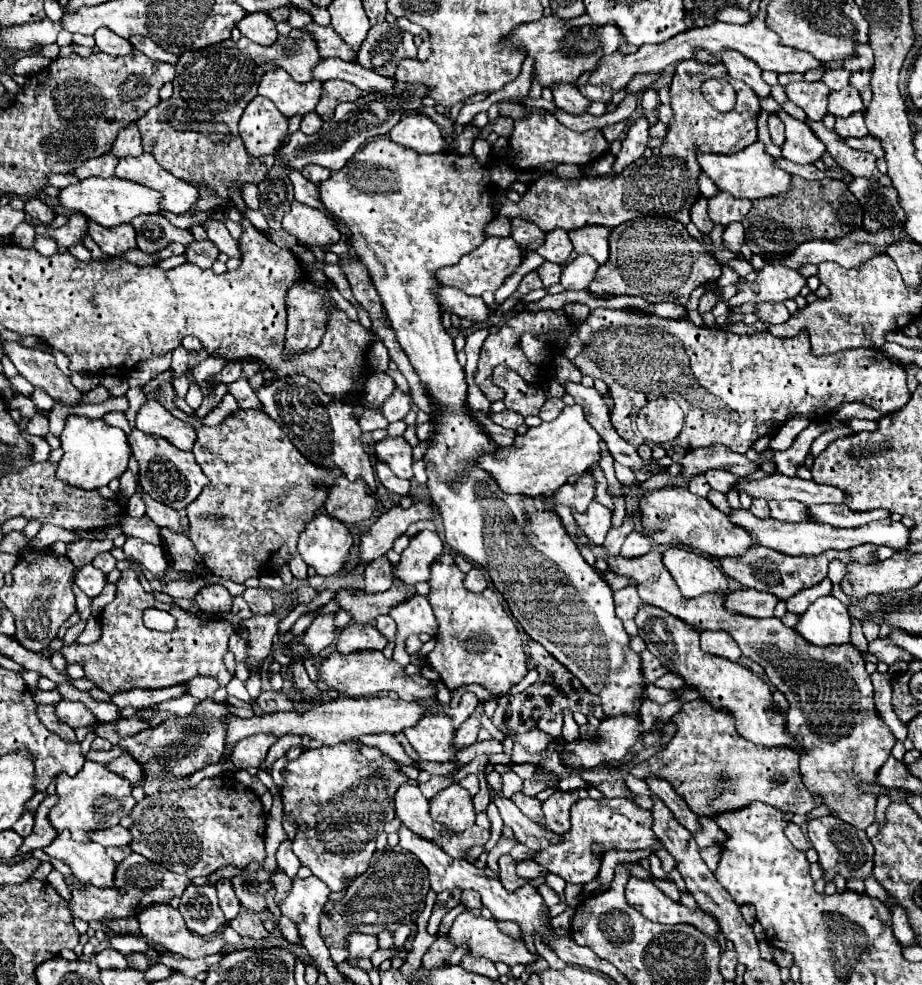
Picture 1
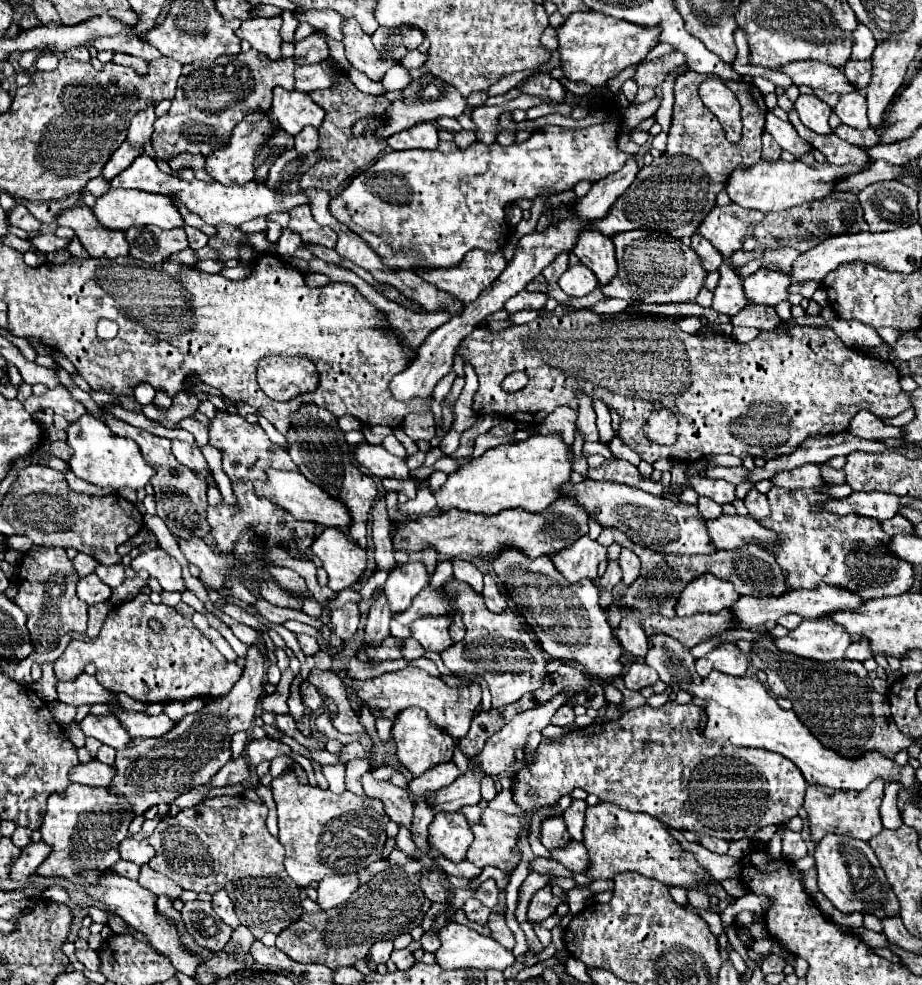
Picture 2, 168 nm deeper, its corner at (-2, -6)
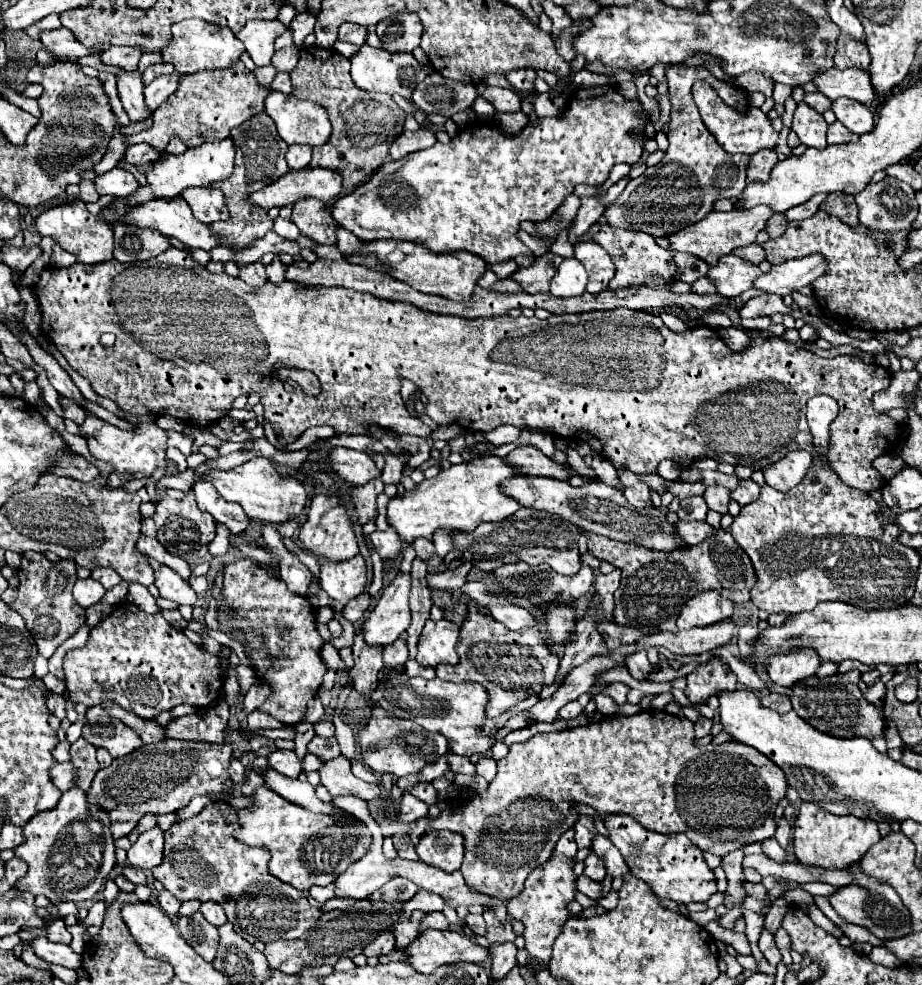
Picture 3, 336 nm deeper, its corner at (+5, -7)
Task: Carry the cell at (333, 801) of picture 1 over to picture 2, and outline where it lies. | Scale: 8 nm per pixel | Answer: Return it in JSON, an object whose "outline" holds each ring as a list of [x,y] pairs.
{"outline":[[[295,770],[273,780],[273,798],[279,816],[279,842],[285,846],[285,870],[299,886],[321,882],[329,874],[353,874],[383,858],[389,816],[379,800],[345,790],[341,796],[321,786],[301,784]]]}

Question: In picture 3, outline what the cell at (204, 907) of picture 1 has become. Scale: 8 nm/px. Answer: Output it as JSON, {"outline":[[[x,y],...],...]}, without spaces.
{"outline":[[[194,913],[192,917],[180,917],[178,919],[178,931],[186,939],[188,945],[208,963],[214,961],[216,957],[216,947],[218,947],[218,929],[206,919],[202,919],[202,913]]]}

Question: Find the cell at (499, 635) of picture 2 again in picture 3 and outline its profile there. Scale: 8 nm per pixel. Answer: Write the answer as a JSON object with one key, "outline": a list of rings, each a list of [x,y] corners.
{"outline":[[[470,603],[470,619],[466,619],[466,627],[460,629],[458,653],[458,667],[442,665],[436,669],[436,675],[446,681],[472,681],[484,685],[490,695],[488,717],[498,717],[530,695],[538,695],[546,685],[552,685],[560,661],[558,653],[548,647],[540,629],[532,627],[524,631],[510,631],[496,619],[478,613],[474,603]]]}

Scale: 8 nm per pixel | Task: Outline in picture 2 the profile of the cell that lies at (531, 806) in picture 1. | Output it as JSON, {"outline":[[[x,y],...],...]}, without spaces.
{"outline":[[[561,816],[545,818],[541,822],[541,844],[549,850],[549,846],[563,846],[569,842],[569,834],[565,830],[565,824],[561,822]]]}

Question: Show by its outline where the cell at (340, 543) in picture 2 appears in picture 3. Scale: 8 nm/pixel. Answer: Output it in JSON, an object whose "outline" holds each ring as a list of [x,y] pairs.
{"outline":[[[356,555],[346,563],[322,563],[320,585],[332,599],[344,605],[350,599],[362,595],[368,585],[368,575],[362,555]]]}

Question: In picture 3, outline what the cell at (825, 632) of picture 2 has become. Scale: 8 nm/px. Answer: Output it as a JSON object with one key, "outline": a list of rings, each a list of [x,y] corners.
{"outline":[[[792,651],[790,655],[782,655],[782,659],[774,659],[774,663],[770,663],[768,677],[776,685],[792,689],[800,681],[814,675],[818,667],[820,659],[814,651]]]}

